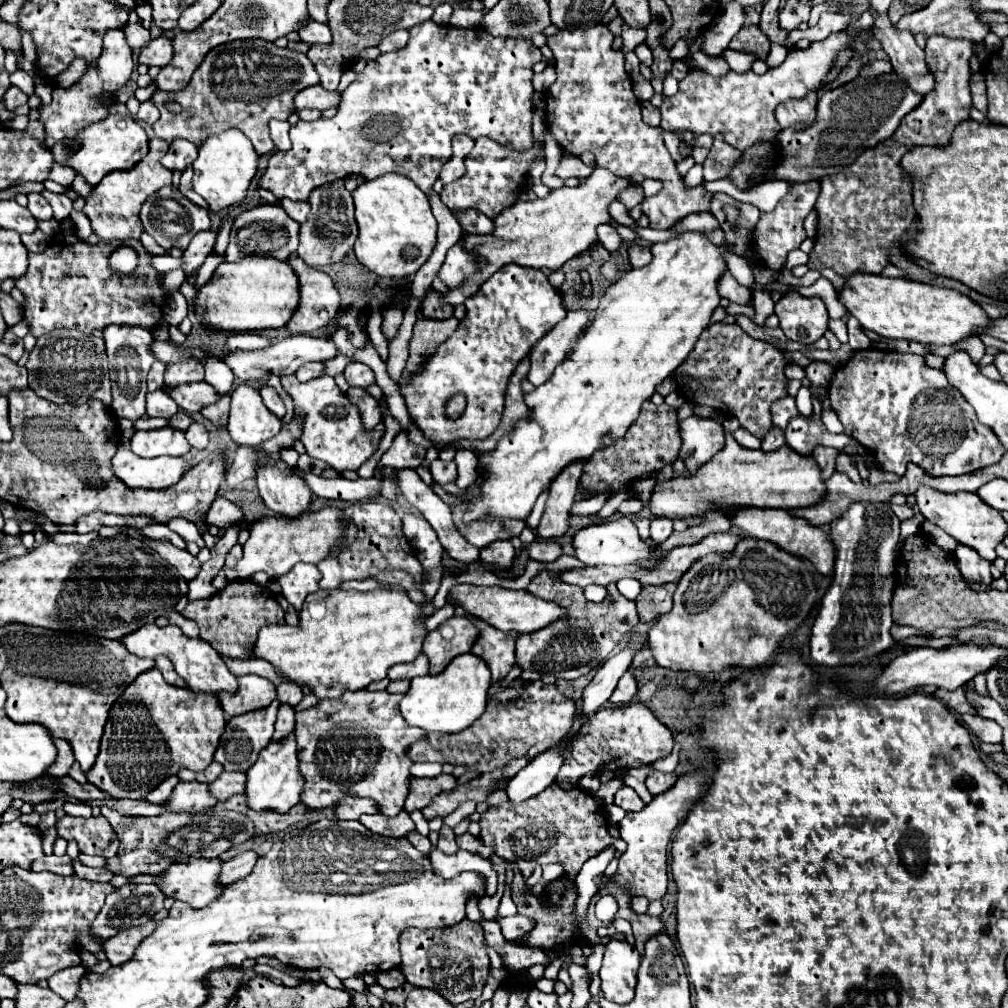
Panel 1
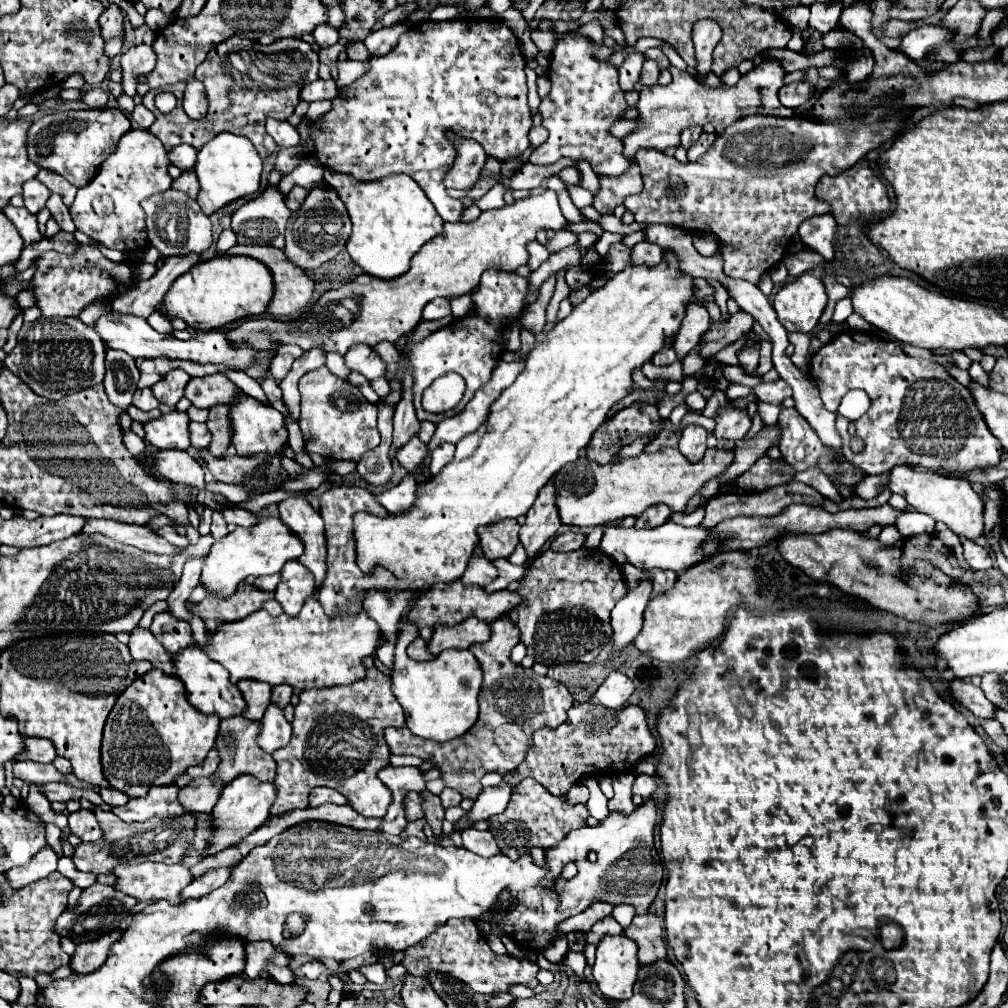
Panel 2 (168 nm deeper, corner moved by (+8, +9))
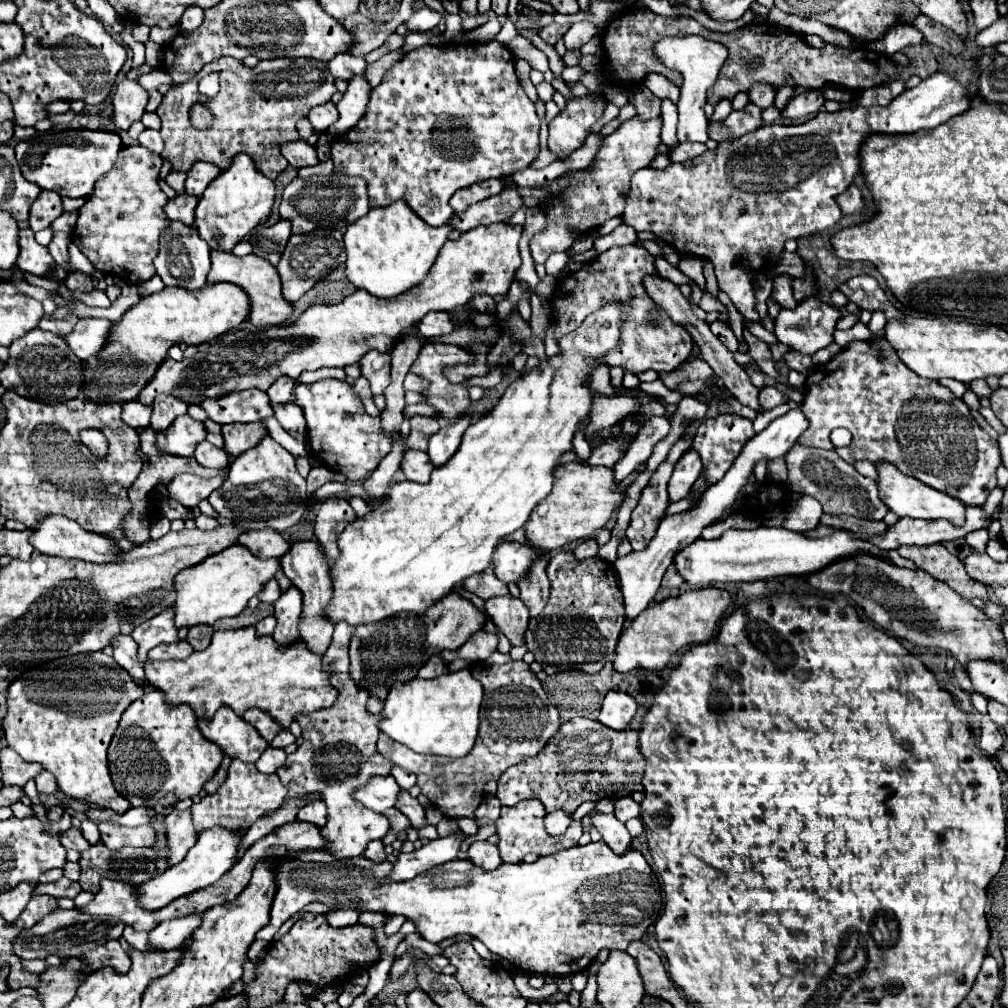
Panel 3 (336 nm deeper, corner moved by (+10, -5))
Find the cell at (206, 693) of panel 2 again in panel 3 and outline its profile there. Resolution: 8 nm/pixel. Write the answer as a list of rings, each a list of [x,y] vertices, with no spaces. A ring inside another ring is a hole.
[[[221,706],[213,718],[197,716],[197,726],[207,740],[219,744],[225,754],[241,758],[243,762],[257,762],[267,746],[261,734],[229,706]]]

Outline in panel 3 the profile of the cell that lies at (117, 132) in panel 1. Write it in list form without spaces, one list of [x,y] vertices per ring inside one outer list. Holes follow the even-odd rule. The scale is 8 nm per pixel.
[[[61,130],[21,140],[15,146],[15,156],[25,180],[53,190],[69,198],[87,198],[93,192],[93,184],[107,174],[121,150],[121,138],[115,132],[103,130]]]

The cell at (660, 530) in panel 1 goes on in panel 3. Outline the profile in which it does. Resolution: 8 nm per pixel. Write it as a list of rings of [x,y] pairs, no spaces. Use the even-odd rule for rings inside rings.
[[[689,430],[671,448],[667,460],[657,468],[657,472],[651,478],[653,486],[649,486],[649,490],[643,490],[639,504],[632,511],[629,528],[627,528],[627,538],[633,550],[645,550],[647,544],[653,540],[657,526],[661,524],[661,518],[665,516],[667,506],[669,506],[667,485],[673,466],[683,456],[683,452],[691,448],[691,438],[693,438],[693,430]]]

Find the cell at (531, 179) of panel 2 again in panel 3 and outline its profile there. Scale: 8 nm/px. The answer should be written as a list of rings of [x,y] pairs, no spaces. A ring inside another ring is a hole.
[[[507,186],[501,194],[487,198],[485,202],[477,202],[469,206],[469,210],[455,214],[447,224],[453,228],[467,232],[477,228],[479,224],[493,224],[509,220],[519,208],[523,208],[523,196],[517,192],[515,186]]]

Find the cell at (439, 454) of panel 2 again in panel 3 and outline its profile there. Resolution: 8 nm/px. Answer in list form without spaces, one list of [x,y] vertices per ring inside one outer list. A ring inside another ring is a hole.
[[[463,418],[461,422],[453,424],[453,426],[443,426],[439,432],[435,432],[429,438],[427,454],[429,454],[435,468],[443,466],[457,452],[459,444],[461,444],[461,436],[463,436],[467,426],[469,426],[469,420]]]

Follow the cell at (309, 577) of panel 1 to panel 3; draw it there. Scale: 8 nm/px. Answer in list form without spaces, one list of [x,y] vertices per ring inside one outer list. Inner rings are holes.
[[[295,586],[285,590],[281,598],[275,602],[275,618],[277,626],[273,632],[273,638],[287,646],[289,642],[297,640],[299,634],[299,620],[301,620],[301,608],[303,608],[303,594]]]

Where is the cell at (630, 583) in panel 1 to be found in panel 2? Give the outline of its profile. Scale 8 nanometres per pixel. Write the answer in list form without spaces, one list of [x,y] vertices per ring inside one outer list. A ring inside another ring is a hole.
[[[667,522],[667,524],[663,524],[659,528],[651,528],[651,530],[607,526],[599,548],[607,554],[613,554],[615,550],[621,550],[627,556],[627,562],[633,564],[639,570],[661,568],[661,570],[681,572],[681,570],[687,570],[687,568],[715,556],[719,552],[719,546],[725,540],[727,540],[727,536],[719,536],[713,530],[707,530],[707,528],[701,528],[701,526],[685,528],[685,526],[679,526],[675,522]]]

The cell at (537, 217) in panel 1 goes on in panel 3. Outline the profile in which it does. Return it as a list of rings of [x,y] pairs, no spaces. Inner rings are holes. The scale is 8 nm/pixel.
[[[489,224],[489,226],[477,226],[475,230],[469,230],[461,234],[459,240],[449,240],[441,248],[441,254],[437,256],[437,262],[431,266],[429,278],[421,282],[421,286],[415,286],[413,290],[407,290],[401,296],[395,296],[391,300],[385,298],[375,298],[365,290],[357,290],[355,294],[347,296],[339,304],[319,304],[319,306],[309,306],[295,324],[291,326],[279,326],[279,328],[269,328],[269,330],[235,330],[231,334],[225,334],[213,344],[209,344],[207,352],[199,352],[197,358],[183,358],[181,362],[175,362],[171,358],[165,358],[163,364],[157,368],[155,376],[149,380],[149,384],[139,392],[139,400],[147,406],[153,404],[157,394],[175,394],[179,398],[185,398],[187,404],[199,404],[203,398],[211,396],[221,396],[231,390],[247,390],[247,388],[259,388],[267,390],[275,378],[279,376],[289,376],[293,380],[299,378],[303,370],[319,370],[323,366],[347,366],[359,362],[359,358],[369,352],[369,350],[379,350],[379,352],[391,352],[401,338],[403,330],[415,326],[425,314],[429,312],[451,312],[457,306],[465,306],[467,302],[473,300],[477,294],[507,294],[515,270],[521,266],[521,256],[519,256],[519,240],[523,234],[523,226],[511,226],[511,224]],[[207,384],[213,384],[211,390],[207,390]]]

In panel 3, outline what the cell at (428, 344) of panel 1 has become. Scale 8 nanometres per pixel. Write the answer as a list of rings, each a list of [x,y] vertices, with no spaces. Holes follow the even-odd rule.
[[[397,436],[393,440],[391,452],[379,462],[379,466],[371,472],[371,476],[363,484],[371,498],[383,498],[387,494],[387,490],[391,486],[391,480],[393,480],[393,474],[401,466],[405,450],[407,450],[407,438],[405,436]]]

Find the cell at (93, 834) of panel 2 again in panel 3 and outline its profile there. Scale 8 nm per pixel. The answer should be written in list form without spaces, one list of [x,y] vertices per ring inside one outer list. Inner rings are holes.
[[[75,828],[63,832],[63,836],[61,836],[61,844],[63,844],[65,848],[73,848],[73,850],[79,850],[79,852],[91,848],[91,844],[87,842],[87,838],[81,834],[81,830],[75,830]]]

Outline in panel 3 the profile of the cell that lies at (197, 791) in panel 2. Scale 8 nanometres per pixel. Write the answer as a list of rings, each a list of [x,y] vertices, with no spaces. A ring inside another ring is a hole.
[[[173,810],[165,816],[165,828],[167,828],[167,840],[171,846],[169,862],[177,864],[181,858],[185,858],[187,850],[197,842],[197,828],[193,826],[191,812],[189,810]]]

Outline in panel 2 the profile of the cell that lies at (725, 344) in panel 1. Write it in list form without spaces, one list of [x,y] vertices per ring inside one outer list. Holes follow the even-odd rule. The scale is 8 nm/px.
[[[751,346],[751,348],[743,348],[739,352],[739,362],[741,362],[741,368],[745,372],[755,372],[757,364],[759,364],[759,346]]]

